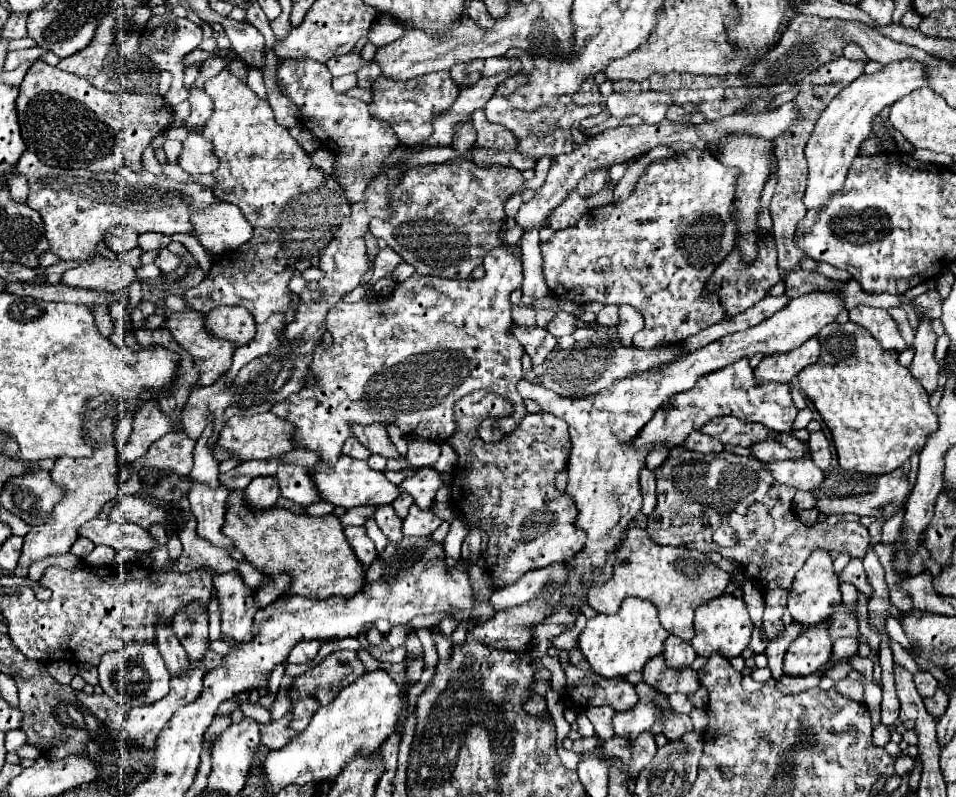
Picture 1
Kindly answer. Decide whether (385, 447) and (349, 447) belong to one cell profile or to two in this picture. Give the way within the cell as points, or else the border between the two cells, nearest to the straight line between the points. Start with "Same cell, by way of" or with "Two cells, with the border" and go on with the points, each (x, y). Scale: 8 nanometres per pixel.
Two cells, with the border (353, 436), (356, 437), (356, 440), (359, 440), (361, 443), (363, 443), (363, 445), (367, 447), (367, 449), (369, 449), (369, 451), (372, 454)

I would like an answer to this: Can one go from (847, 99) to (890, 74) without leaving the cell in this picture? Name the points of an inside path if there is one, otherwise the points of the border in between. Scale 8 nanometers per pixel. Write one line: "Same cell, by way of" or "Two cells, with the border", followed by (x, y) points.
Same cell, by way of (872, 92)

